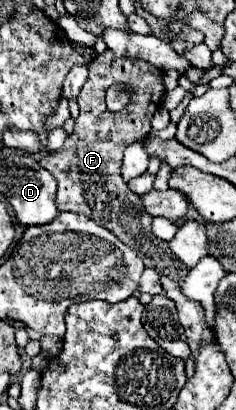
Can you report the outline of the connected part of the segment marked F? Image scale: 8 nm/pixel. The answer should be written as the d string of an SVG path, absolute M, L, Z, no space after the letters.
M110 49L96 55L88 67L88 79L78 95L80 115L74 123L74 133L66 137L62 151L44 157L40 161L40 165L46 171L50 171L52 177L58 181L58 193L56 193L58 211L84 213L98 225L112 231L120 241L124 241L136 253L140 253L140 259L144 261L146 267L156 269L166 297L176 303L178 319L188 337L192 357L196 357L200 341L214 339L214 337L204 323L202 305L188 299L186 295L180 295L178 285L180 285L180 279L184 279L184 275L188 275L188 267L184 267L184 263L180 263L168 251L168 243L164 243L162 239L156 239L152 235L152 231L150 231L152 217L148 217L148 215L144 215L144 211L140 211L140 197L136 193L128 191L128 185L120 179L120 163L122 163L124 149L130 143L134 143L136 139L142 139L150 133L150 129L152 129L150 121L152 121L152 115L158 105L154 101L136 101L136 103L128 103L126 111L122 111L122 113L110 113L106 109L104 95L106 95L106 89L116 83L130 83L136 89L138 87L140 89L162 89L162 85L160 85L162 69L152 67L152 63L148 63L144 59L116 57Z

